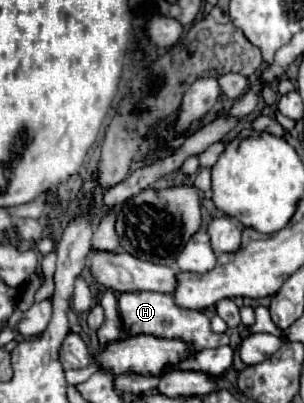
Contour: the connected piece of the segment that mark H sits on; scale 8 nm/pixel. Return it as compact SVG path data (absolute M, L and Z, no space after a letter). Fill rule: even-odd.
M127 292L119 296L119 314L123 320L123 328L127 336L139 336L139 334L151 334L157 338L177 338L187 342L195 352L217 348L223 344L229 344L227 334L215 334L209 328L209 318L203 312L179 308L175 310L175 300L169 294L157 294L157 292Z

